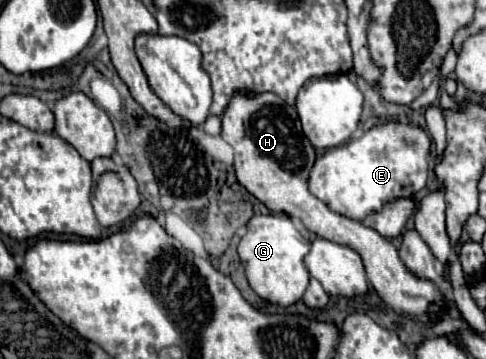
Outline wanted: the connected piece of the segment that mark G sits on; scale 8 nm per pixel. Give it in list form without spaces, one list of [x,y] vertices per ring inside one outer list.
[[[256,214],[246,224],[246,234],[238,244],[238,254],[246,270],[246,278],[252,290],[274,304],[290,306],[304,298],[304,290],[310,284],[310,274],[304,266],[304,256],[310,252],[312,233],[300,234],[292,218],[286,214]]]

